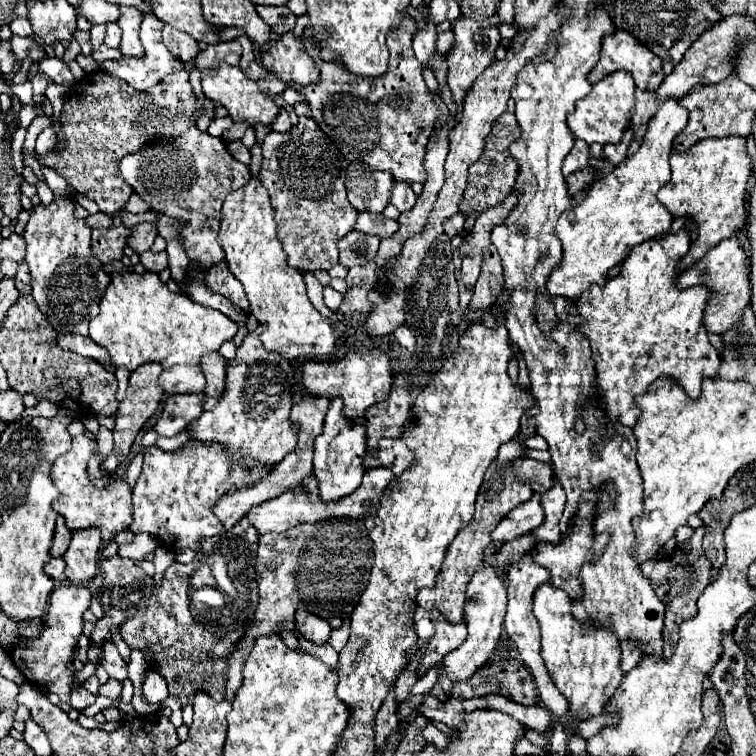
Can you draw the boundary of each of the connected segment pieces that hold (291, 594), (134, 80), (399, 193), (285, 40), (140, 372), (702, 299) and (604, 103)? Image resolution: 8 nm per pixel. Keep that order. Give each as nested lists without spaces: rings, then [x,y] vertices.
[[[342,519],[342,523],[338,521],[320,521],[320,523],[314,523],[314,525],[298,525],[294,529],[290,529],[290,537],[286,535],[276,535],[276,533],[264,533],[260,535],[260,541],[258,541],[258,561],[256,561],[256,583],[258,583],[258,589],[260,589],[260,601],[258,601],[258,607],[256,607],[256,613],[254,613],[254,625],[252,629],[244,635],[244,639],[240,639],[240,643],[236,645],[236,649],[232,651],[230,655],[230,667],[228,667],[228,683],[226,683],[226,701],[232,701],[234,699],[234,693],[236,689],[240,687],[240,671],[242,671],[242,663],[246,659],[246,655],[250,653],[254,641],[258,635],[268,635],[268,633],[278,633],[280,627],[286,627],[286,629],[292,629],[294,627],[294,613],[298,607],[302,605],[310,605],[310,611],[314,611],[316,615],[328,619],[328,617],[342,617],[346,613],[352,613],[356,603],[360,601],[360,595],[364,593],[364,587],[368,583],[368,575],[370,575],[370,569],[372,569],[372,539],[364,527],[362,521],[356,521],[356,519]]]
[[[144,15],[144,21],[142,21],[142,29],[140,29],[140,39],[142,39],[142,47],[146,49],[146,55],[142,59],[128,59],[128,57],[120,57],[118,61],[104,61],[100,65],[102,71],[110,73],[110,75],[116,75],[124,81],[128,81],[134,89],[138,91],[148,91],[152,85],[156,85],[158,81],[162,81],[170,71],[176,71],[176,69],[190,69],[190,63],[182,63],[178,61],[162,43],[162,21],[156,19],[156,15]]]
[[[394,181],[390,203],[392,203],[398,211],[404,211],[404,209],[408,209],[412,203],[416,203],[416,193],[412,191],[412,187],[410,187],[408,183]]]
[[[292,31],[272,41],[270,49],[260,51],[260,59],[262,65],[274,71],[286,85],[310,85],[318,81],[318,67],[304,55],[304,39],[296,37]]]
[[[144,363],[140,365],[136,371],[132,371],[130,375],[130,383],[128,383],[128,389],[126,389],[126,397],[124,401],[120,403],[118,407],[118,413],[116,413],[116,427],[114,427],[114,449],[112,453],[106,457],[106,461],[102,463],[104,471],[106,473],[112,473],[130,453],[132,449],[132,443],[138,435],[138,431],[144,427],[144,423],[154,415],[154,411],[158,409],[160,405],[160,399],[164,395],[162,387],[158,385],[158,377],[162,373],[162,367],[158,363]]]
[[[688,227],[662,239],[648,239],[632,247],[616,277],[608,279],[604,287],[590,287],[578,299],[578,314],[586,319],[580,331],[592,347],[602,405],[612,421],[620,421],[626,427],[638,423],[636,397],[644,395],[656,377],[676,377],[684,391],[698,399],[704,375],[718,375],[722,359],[708,341],[708,329],[704,327],[704,307],[710,291],[704,285],[678,289],[678,263],[688,249]]]
[[[614,71],[614,75],[604,77],[600,83],[592,87],[592,91],[578,101],[576,109],[568,115],[570,131],[576,139],[590,143],[620,143],[624,129],[628,127],[628,121],[634,113],[634,79],[628,71]]]

